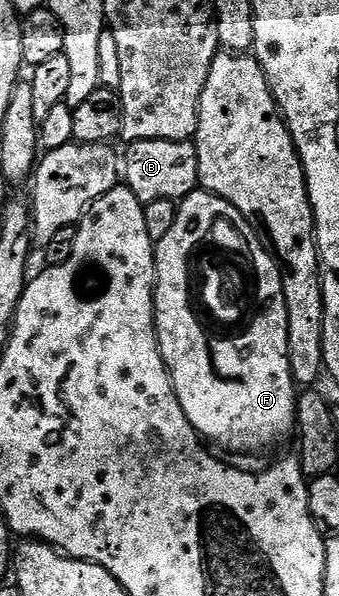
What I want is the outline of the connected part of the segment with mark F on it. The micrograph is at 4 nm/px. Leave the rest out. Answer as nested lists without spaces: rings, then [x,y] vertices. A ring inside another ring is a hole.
[[[189,193],[178,205],[176,223],[172,223],[168,235],[156,242],[154,276],[154,329],[158,332],[158,350],[170,372],[170,381],[180,399],[180,407],[184,407],[184,415],[199,437],[207,442],[215,441],[220,448],[231,449],[234,453],[258,453],[261,449],[272,448],[289,433],[291,436],[296,429],[296,382],[290,373],[288,359],[288,311],[282,286],[282,271],[278,262],[262,246],[244,215],[240,215],[240,211],[232,207],[232,203],[214,193]],[[218,213],[222,213],[223,219],[234,217],[234,225],[238,225],[238,229],[246,233],[246,241],[250,241],[250,253],[254,253],[254,261],[258,261],[258,273],[262,273],[262,313],[258,313],[258,325],[250,329],[250,337],[242,337],[242,341],[234,341],[234,345],[218,345],[218,349],[210,349],[210,345],[206,345],[206,339],[198,341],[198,327],[203,322],[194,316],[194,308],[190,306],[190,252],[211,236],[206,231],[206,221],[202,221],[202,217],[218,217]]]

